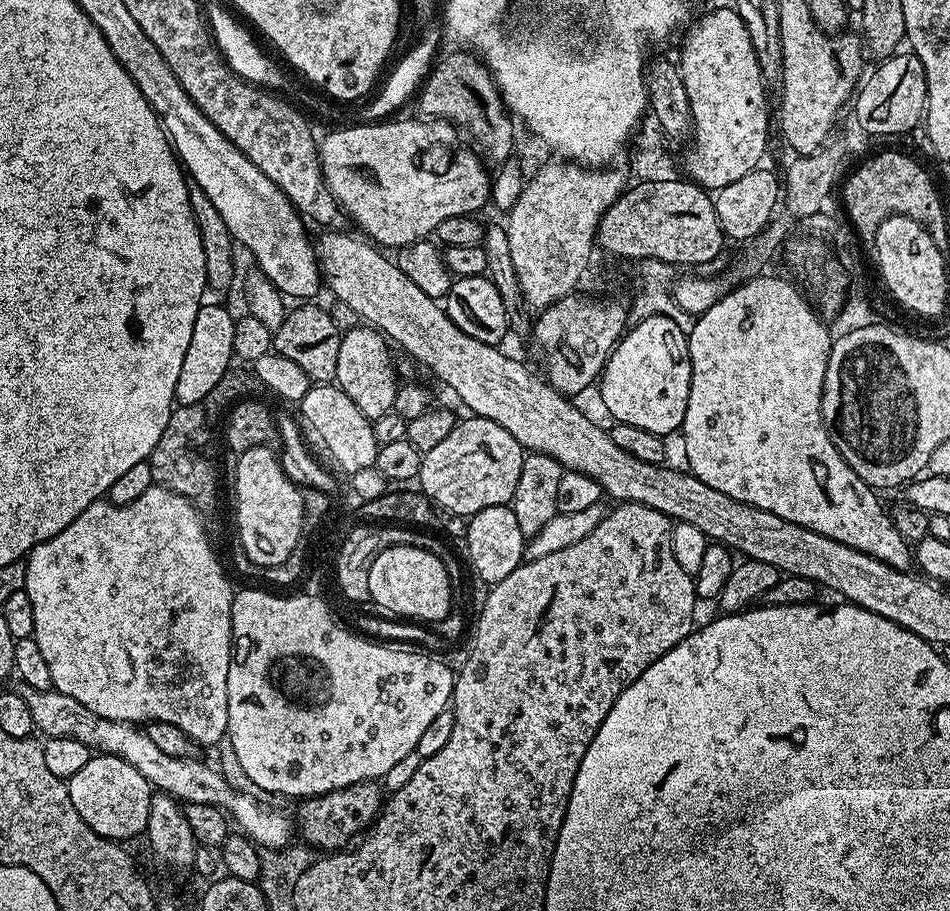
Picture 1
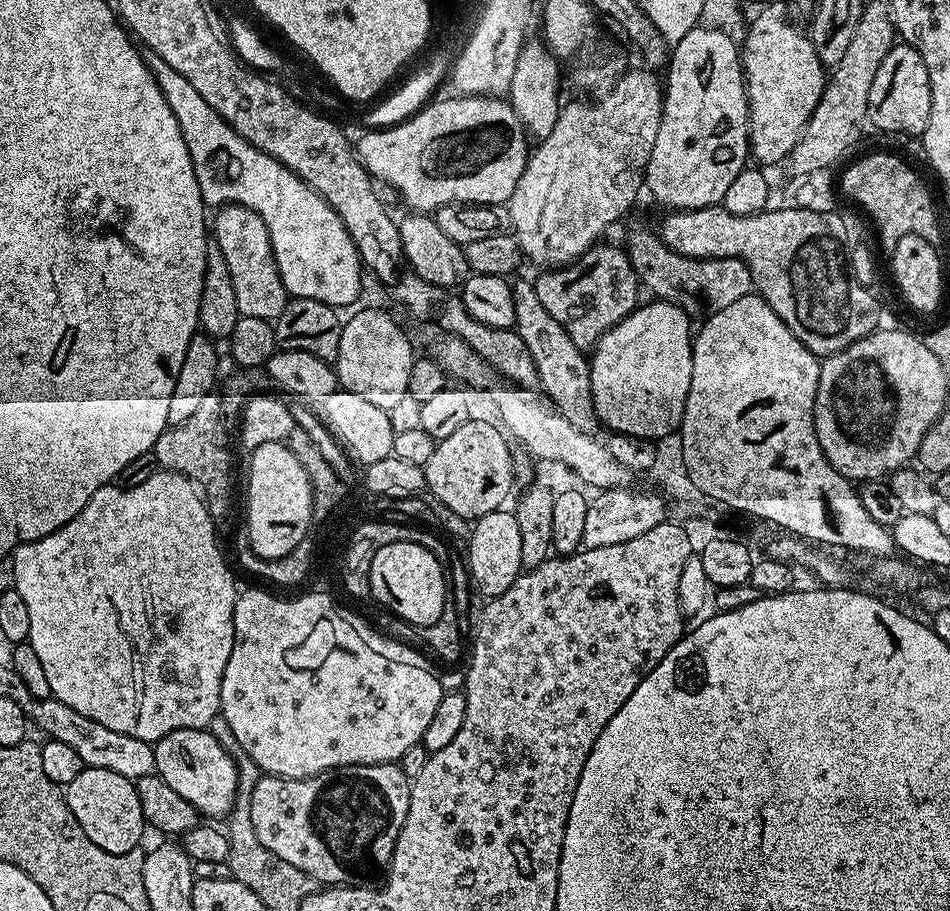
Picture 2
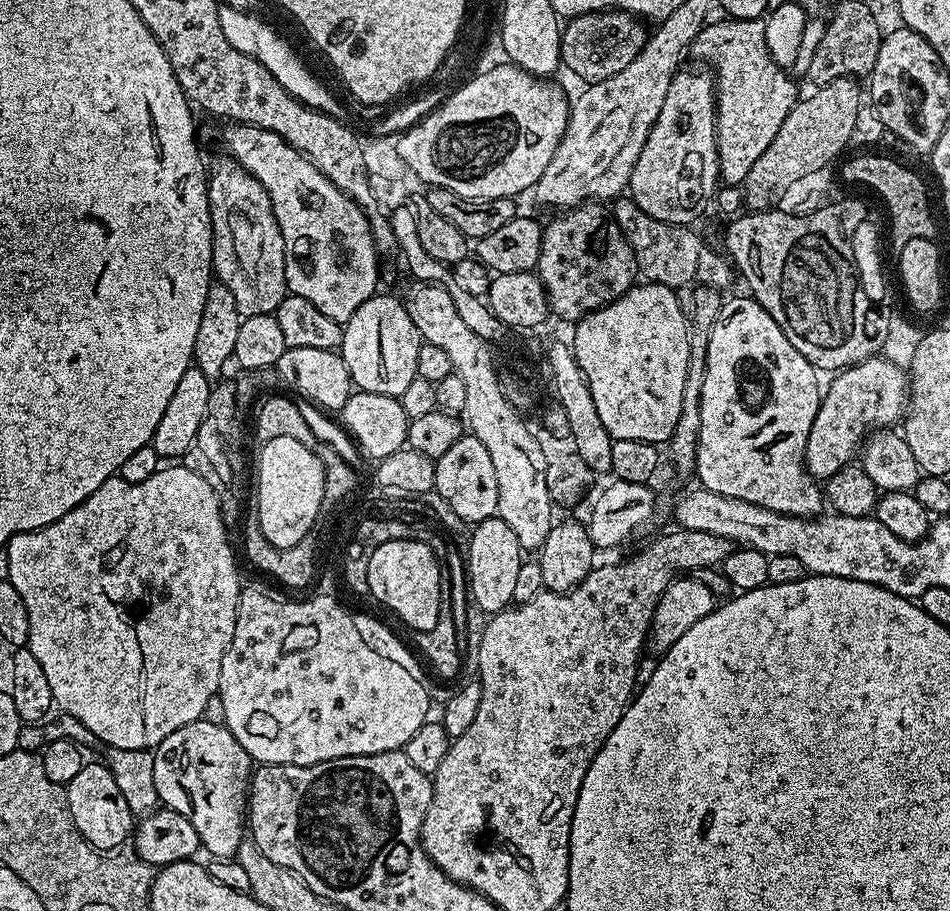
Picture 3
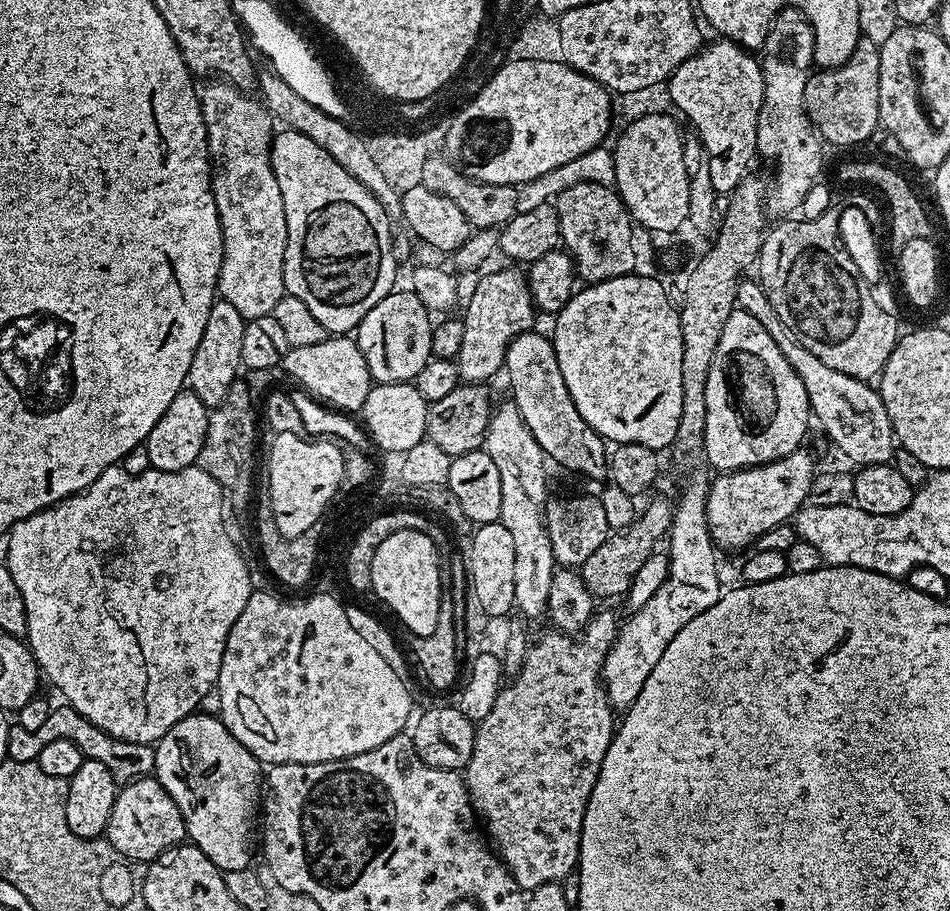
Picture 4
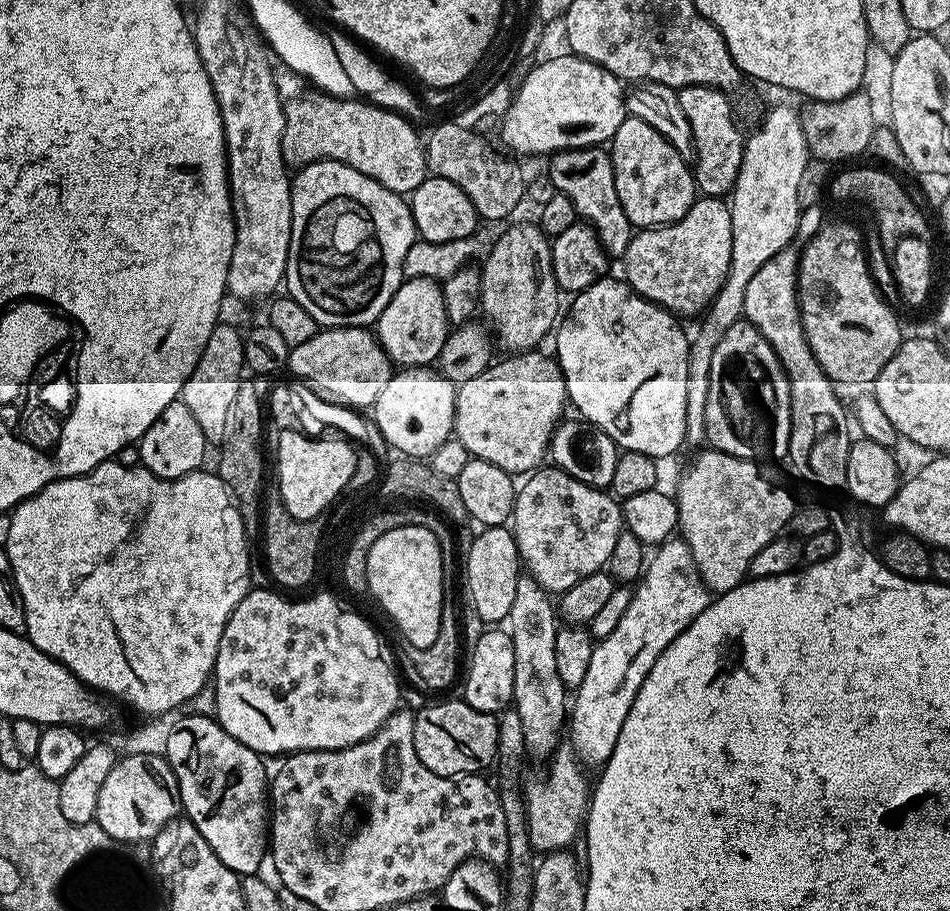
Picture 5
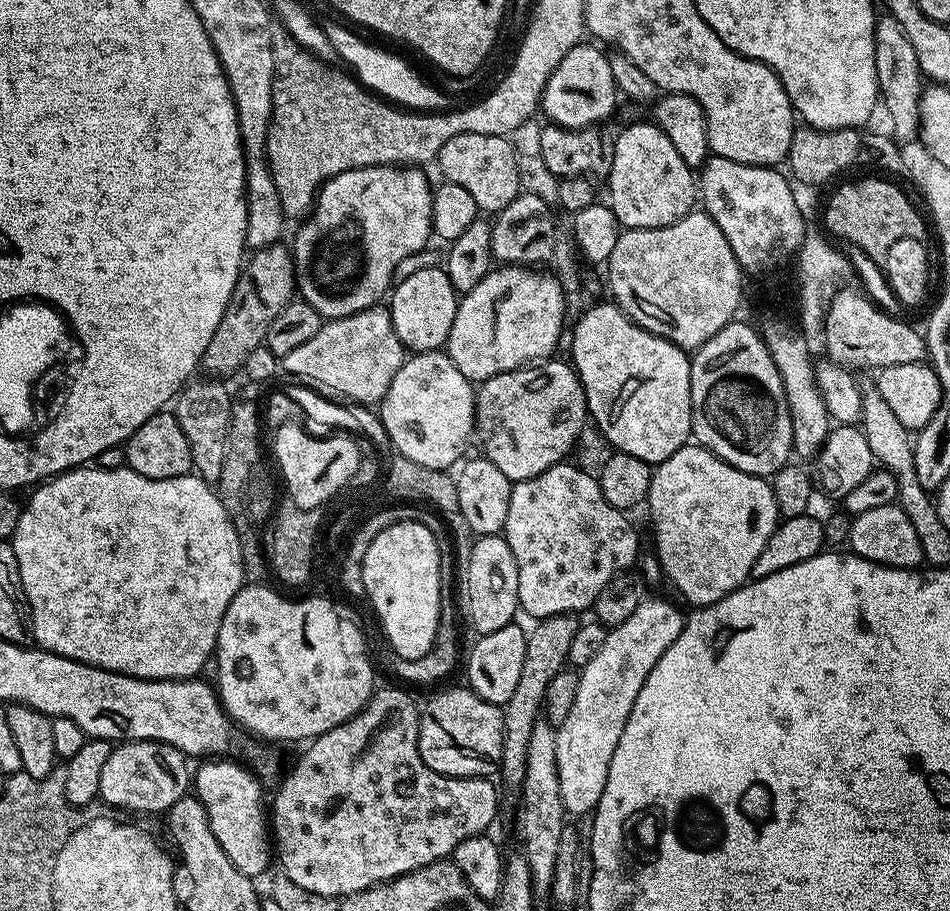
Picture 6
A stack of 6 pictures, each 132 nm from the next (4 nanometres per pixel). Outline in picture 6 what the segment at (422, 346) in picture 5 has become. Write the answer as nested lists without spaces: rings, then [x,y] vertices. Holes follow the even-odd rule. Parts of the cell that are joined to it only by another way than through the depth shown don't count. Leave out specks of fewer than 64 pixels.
[[[435,266],[418,270],[390,292],[390,311],[394,330],[405,349],[413,353],[434,352],[443,349],[448,342],[450,326],[454,326],[454,314],[458,303],[458,293],[450,282],[443,267]]]

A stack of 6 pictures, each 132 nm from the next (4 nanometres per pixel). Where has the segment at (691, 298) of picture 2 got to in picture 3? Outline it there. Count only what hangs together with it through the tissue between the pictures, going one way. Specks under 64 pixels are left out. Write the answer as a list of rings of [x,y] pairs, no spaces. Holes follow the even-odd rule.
[[[627,195],[615,198],[610,211],[626,242],[634,250],[637,273],[643,281],[677,290],[690,285],[725,290],[731,284],[734,277],[731,263],[722,254],[722,257],[716,254],[694,232],[695,229],[651,218]]]

